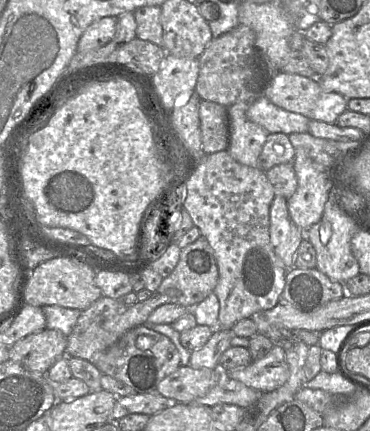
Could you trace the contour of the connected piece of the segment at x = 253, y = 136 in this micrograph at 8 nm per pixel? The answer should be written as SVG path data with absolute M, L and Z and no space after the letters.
M238 102L227 107L229 117L228 152L237 162L260 168L259 155L269 133L247 117L251 102Z

